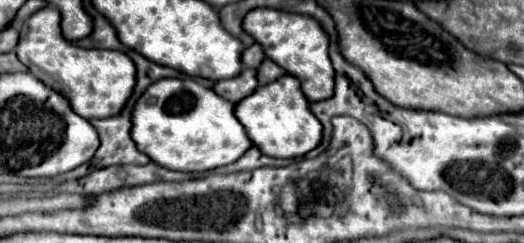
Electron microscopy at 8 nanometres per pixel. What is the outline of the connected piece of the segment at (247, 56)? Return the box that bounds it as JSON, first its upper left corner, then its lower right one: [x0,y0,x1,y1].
[242,43,264,69]

